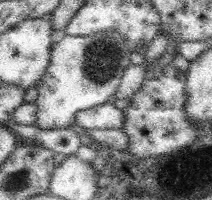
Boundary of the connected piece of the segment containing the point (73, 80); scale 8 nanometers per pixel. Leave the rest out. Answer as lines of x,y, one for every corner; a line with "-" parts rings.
116,30
90,34
88,37
67,35
60,43
56,43
51,68
38,85
39,96
35,103
39,105
40,112
36,125
42,129
72,128
78,124
78,115
82,111
113,102
123,84
126,70
132,65
132,54
135,52
130,47
130,41

